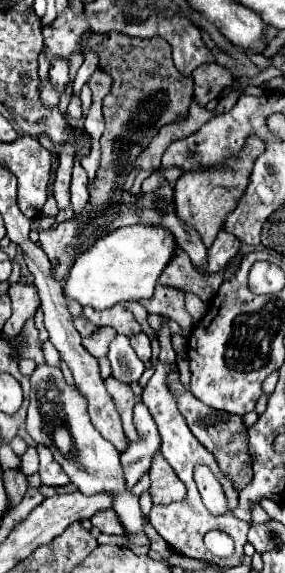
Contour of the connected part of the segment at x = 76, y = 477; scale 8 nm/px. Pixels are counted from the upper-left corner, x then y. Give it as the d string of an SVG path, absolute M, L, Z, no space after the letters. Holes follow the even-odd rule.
M39 365L33 375L31 375L31 395L29 395L29 411L27 411L27 431L29 435L37 441L43 443L51 449L55 461L61 463L63 471L69 475L71 483L77 485L77 489L83 495L97 495L101 491L121 491L123 487L123 465L119 461L121 453L113 447L111 441L107 441L105 437L101 437L101 433L93 427L93 423L89 421L89 413L87 413L87 401L79 395L77 389L69 387L63 379L61 369L51 367L51 365ZM59 421L61 427L65 427L73 439L73 449L63 455L59 453L59 449L55 447L53 441L53 433L55 429L59 429Z

